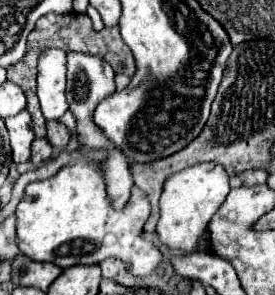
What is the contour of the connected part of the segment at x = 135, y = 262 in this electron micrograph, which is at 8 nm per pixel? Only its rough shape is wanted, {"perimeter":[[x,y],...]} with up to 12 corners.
{"perimeter":[[82,160],[30,182],[16,208],[36,262],[116,258],[136,278],[160,246],[134,186],[116,210],[102,166]]}

